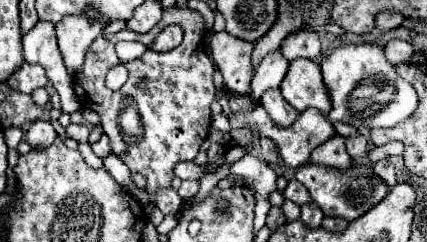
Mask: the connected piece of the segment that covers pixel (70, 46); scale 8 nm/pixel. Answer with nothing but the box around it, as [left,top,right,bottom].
[55,16,107,76]

